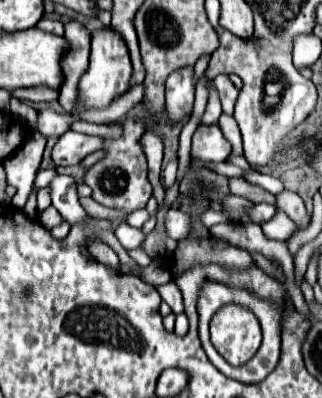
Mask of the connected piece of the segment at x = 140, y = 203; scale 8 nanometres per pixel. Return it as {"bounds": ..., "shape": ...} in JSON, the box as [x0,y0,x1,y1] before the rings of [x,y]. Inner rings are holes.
{"bounds":[83,118,153,212],"shape":[[[123,118],[119,122],[105,122],[107,126],[121,126],[123,132],[119,138],[105,138],[105,144],[103,144],[105,158],[93,164],[83,176],[83,182],[93,190],[91,198],[95,202],[117,210],[127,210],[127,212],[145,208],[147,200],[153,194],[153,186],[147,176],[147,158],[141,144],[141,136],[145,134],[147,122],[149,118]]]}

